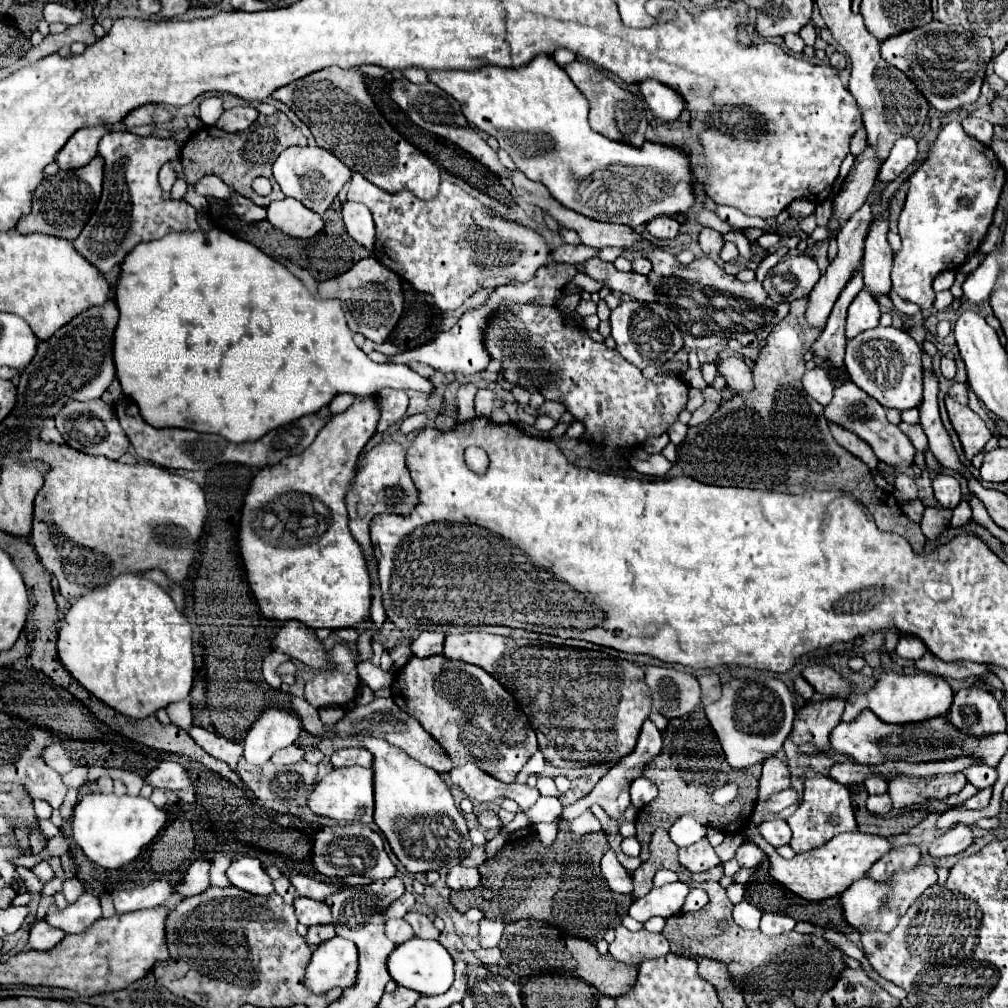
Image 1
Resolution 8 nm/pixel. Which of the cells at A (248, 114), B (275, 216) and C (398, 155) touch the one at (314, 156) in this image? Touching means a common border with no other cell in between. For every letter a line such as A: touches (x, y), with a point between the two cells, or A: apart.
A: apart
B: touches (303, 204)
C: touches (336, 156)

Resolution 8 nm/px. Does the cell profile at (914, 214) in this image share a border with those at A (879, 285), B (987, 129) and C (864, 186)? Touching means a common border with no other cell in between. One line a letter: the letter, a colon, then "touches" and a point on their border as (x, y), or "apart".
A: touches (891, 271)
B: touches (970, 135)
C: apart

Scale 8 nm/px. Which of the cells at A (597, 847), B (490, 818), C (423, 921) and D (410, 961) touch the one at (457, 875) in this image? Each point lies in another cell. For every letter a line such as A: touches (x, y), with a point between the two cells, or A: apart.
A: touches (473, 888)
B: apart
C: apart
D: apart

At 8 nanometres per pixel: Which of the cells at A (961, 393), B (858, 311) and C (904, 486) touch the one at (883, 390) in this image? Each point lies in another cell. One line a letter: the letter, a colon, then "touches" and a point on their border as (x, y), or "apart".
A: apart
B: touches (863, 331)
C: apart

